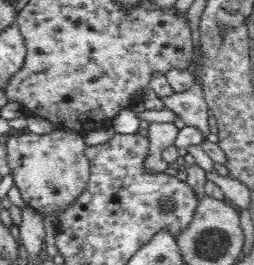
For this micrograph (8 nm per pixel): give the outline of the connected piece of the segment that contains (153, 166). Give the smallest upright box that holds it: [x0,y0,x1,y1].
[146,122,179,172]

